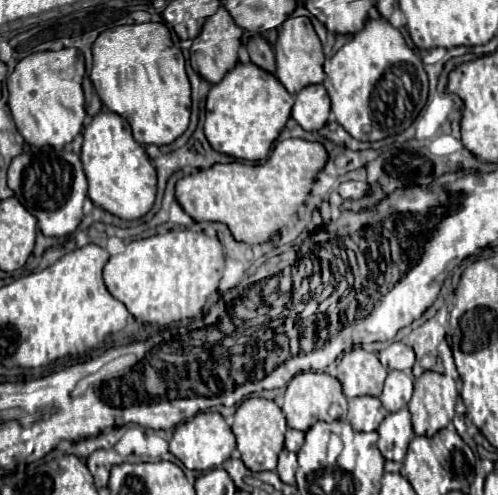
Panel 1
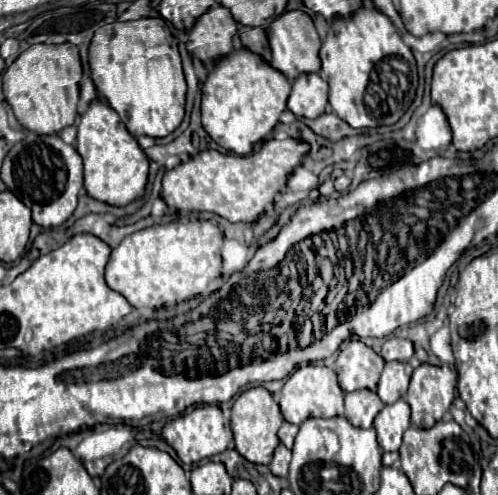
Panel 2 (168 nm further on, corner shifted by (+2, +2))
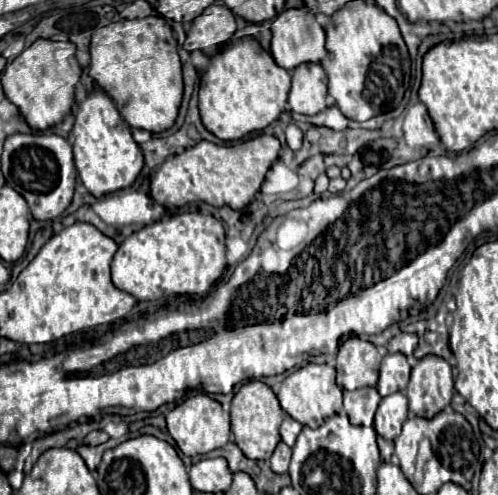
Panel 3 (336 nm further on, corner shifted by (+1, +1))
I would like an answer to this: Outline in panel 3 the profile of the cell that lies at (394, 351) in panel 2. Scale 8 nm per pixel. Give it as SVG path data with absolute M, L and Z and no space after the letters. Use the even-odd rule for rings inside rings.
M397 334L395 338L391 338L391 342L387 344L387 352L389 354L395 354L395 352L401 352L405 356L411 356L413 350L417 348L417 336L415 334Z

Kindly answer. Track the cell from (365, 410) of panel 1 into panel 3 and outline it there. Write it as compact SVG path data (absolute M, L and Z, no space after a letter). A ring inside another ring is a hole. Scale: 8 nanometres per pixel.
M357 388L343 394L343 406L353 426L371 426L379 402L377 388Z

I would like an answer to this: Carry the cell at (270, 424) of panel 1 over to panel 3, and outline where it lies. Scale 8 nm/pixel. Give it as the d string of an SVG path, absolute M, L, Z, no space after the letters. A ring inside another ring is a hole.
M251 380L243 384L231 402L231 432L235 434L235 444L251 460L269 460L281 440L279 426L283 422L283 416L285 412L281 410L277 396L265 382Z

